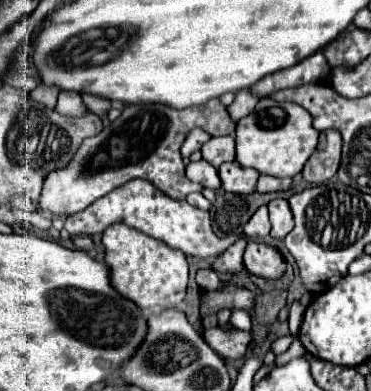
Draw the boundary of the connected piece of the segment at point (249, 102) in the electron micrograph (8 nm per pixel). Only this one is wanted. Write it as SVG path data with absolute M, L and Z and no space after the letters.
M250 88L246 90L240 90L238 94L236 94L236 100L228 106L228 112L230 112L230 118L234 120L234 122L238 122L242 116L246 116L246 114L250 114L250 110L260 102L262 98L260 96L254 96L252 92L250 92Z

